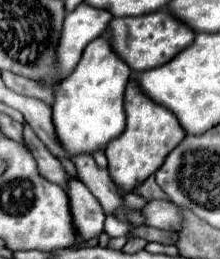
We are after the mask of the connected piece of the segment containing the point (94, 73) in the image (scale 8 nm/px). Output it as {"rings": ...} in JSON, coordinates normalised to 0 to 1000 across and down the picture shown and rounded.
{"rings":[[[482,127],[400,166],[336,274],[264,328],[255,382],[236,398],[236,475],[255,529],[309,598],[427,598],[445,583],[473,583],[509,537],[555,521],[573,459],[555,413],[564,344],[591,282],[591,259],[500,189]]]}

